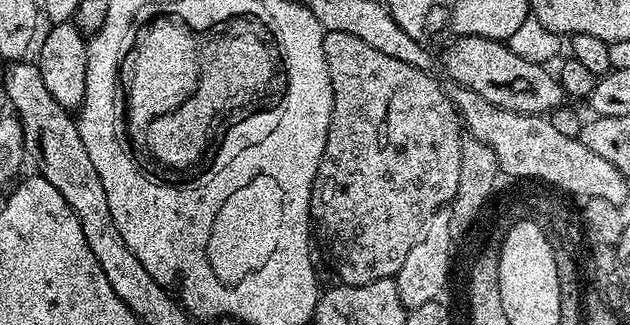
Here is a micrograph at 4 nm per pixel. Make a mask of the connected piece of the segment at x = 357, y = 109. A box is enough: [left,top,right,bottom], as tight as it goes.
[312,32,462,285]

